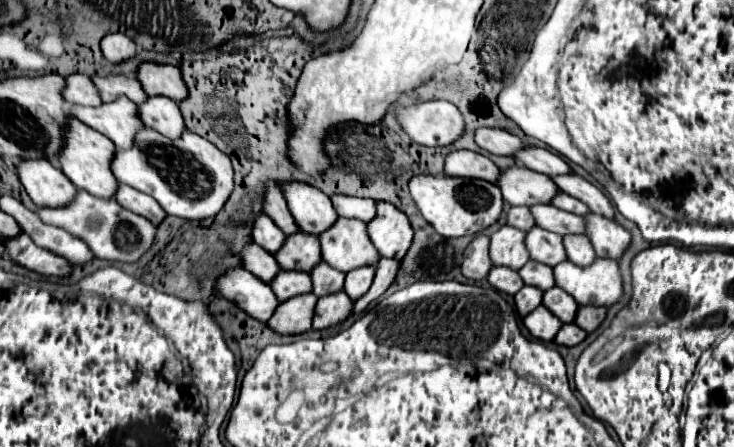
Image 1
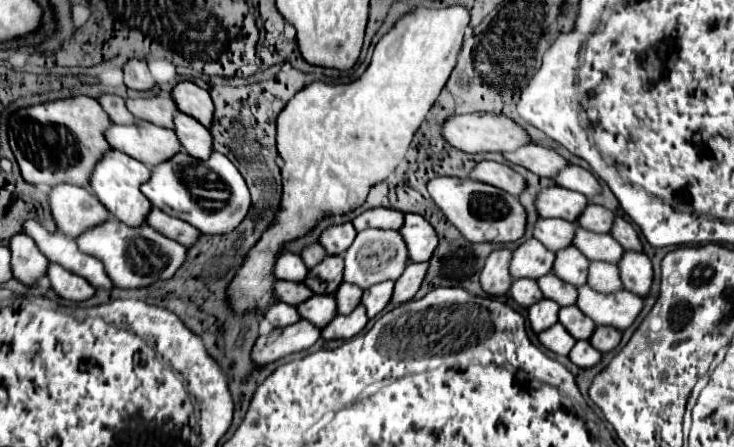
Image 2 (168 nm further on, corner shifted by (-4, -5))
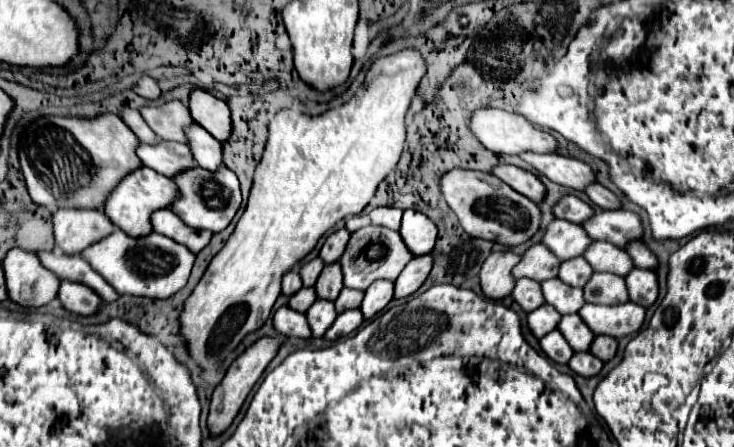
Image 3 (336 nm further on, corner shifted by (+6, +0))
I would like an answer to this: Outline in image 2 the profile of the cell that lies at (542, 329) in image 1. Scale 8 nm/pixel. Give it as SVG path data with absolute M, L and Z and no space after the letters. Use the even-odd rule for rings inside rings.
M556 323L554 327L542 331L542 333L538 335L538 339L540 339L540 343L542 343L546 349L550 349L550 351L556 353L556 355L564 355L564 357L568 357L568 353L572 351L572 347L574 347L574 343L576 343L574 337L572 337L560 323Z

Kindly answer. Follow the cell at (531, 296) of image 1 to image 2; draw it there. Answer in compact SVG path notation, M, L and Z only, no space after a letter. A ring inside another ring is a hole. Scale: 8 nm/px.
M542 299L538 303L534 303L530 309L528 309L528 319L530 319L530 325L536 333L542 333L546 331L548 327L556 325L558 323L558 303L550 303L550 299Z

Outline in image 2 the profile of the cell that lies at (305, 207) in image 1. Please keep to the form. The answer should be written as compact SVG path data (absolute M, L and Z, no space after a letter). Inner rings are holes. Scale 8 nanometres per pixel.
M352 223L332 225L322 233L320 245L326 249L328 255L342 255L354 239L356 239L356 229Z

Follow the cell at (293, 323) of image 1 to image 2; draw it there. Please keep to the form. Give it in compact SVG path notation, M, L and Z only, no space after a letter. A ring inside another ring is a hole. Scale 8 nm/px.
M302 319L300 323L294 323L290 327L272 329L268 335L262 335L256 339L252 353L250 353L252 365L266 367L292 353L304 351L310 345L314 345L318 337L320 337L320 331L306 319Z

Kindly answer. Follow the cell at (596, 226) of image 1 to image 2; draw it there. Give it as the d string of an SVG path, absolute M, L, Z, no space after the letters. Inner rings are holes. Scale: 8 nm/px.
M626 251L622 257L622 263L618 263L618 269L620 269L622 283L630 293L642 299L650 295L654 271L652 271L650 259L644 253Z

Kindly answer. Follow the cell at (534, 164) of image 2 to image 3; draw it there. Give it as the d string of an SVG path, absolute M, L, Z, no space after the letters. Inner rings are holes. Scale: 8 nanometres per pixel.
M524 152L518 156L556 184L574 190L584 190L590 182L594 182L594 172L590 170L590 166L576 158L560 154L536 154L536 152Z

